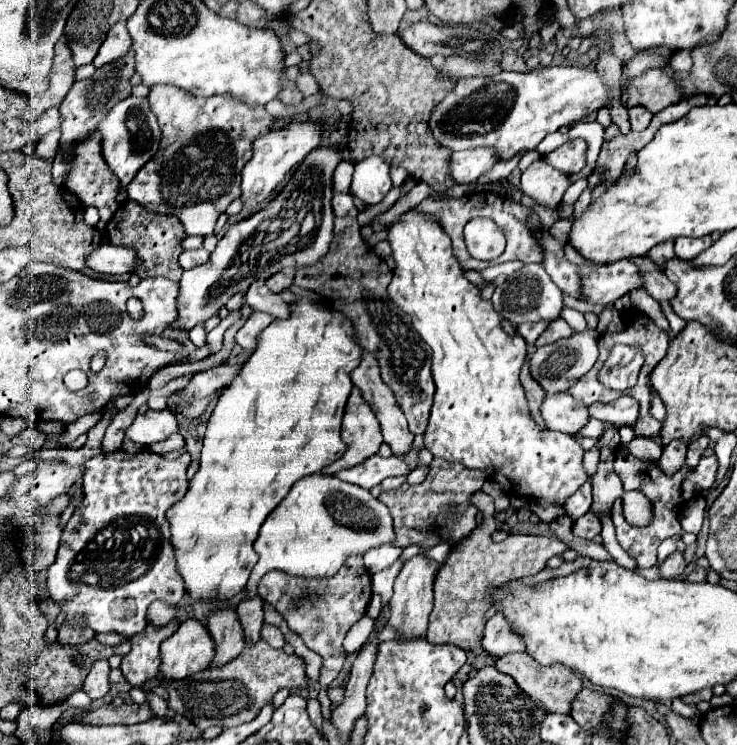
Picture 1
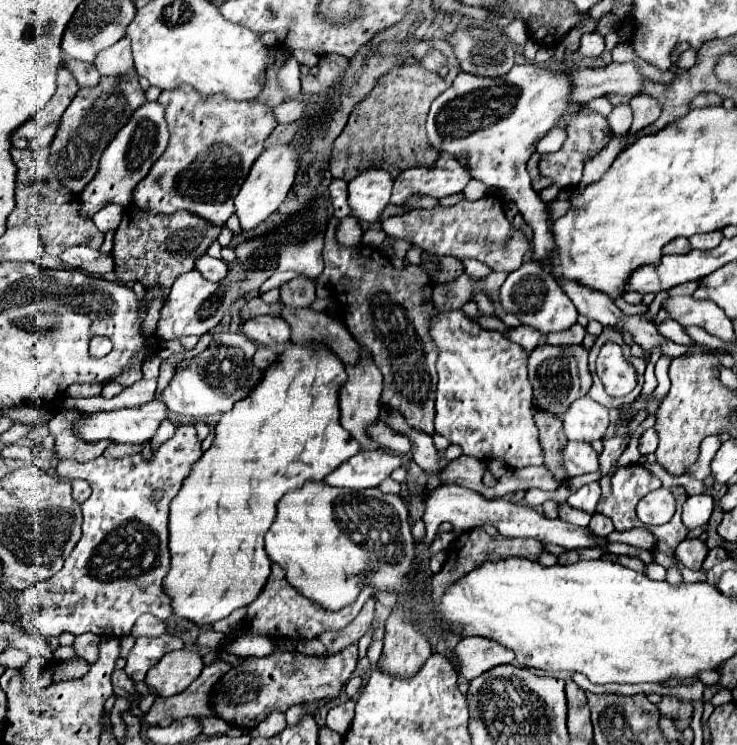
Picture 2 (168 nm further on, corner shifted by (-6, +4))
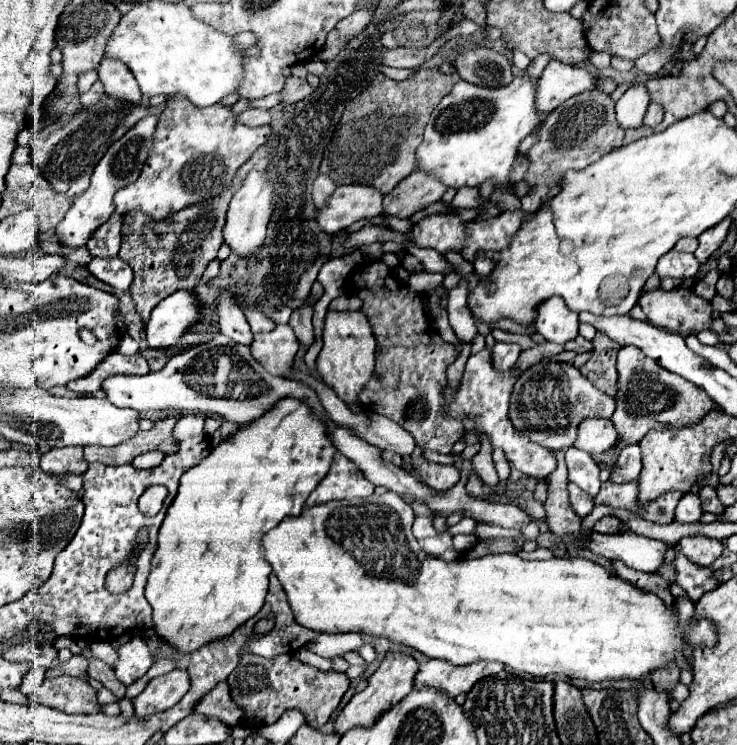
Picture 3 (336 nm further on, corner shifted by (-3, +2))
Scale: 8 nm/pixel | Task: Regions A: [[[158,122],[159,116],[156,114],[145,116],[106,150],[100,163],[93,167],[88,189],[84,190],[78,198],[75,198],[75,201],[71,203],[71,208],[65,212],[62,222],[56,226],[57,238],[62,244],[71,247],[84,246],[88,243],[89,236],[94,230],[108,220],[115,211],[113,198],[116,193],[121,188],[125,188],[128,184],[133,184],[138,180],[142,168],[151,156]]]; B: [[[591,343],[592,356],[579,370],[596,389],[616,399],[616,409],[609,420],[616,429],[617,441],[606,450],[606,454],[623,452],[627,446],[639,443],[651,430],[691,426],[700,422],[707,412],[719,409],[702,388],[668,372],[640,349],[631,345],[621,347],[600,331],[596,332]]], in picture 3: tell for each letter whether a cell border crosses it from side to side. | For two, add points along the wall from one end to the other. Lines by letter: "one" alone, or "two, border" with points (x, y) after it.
A: one
B: two, border (620, 346), (615, 364), (618, 375), (615, 397)

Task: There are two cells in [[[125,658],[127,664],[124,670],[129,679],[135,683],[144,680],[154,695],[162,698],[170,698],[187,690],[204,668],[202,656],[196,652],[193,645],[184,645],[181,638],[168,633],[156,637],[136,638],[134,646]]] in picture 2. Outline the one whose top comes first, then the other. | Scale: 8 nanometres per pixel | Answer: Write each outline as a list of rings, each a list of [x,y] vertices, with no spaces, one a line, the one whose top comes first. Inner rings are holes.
[[[168,633],[156,637],[138,637],[125,657],[127,664],[124,670],[133,682],[143,681],[147,671],[159,663],[163,656],[182,648],[184,648],[183,640]]]
[[[184,645],[182,650],[167,653],[147,671],[144,682],[155,696],[170,698],[187,690],[196,680],[204,664],[202,656],[193,645]]]

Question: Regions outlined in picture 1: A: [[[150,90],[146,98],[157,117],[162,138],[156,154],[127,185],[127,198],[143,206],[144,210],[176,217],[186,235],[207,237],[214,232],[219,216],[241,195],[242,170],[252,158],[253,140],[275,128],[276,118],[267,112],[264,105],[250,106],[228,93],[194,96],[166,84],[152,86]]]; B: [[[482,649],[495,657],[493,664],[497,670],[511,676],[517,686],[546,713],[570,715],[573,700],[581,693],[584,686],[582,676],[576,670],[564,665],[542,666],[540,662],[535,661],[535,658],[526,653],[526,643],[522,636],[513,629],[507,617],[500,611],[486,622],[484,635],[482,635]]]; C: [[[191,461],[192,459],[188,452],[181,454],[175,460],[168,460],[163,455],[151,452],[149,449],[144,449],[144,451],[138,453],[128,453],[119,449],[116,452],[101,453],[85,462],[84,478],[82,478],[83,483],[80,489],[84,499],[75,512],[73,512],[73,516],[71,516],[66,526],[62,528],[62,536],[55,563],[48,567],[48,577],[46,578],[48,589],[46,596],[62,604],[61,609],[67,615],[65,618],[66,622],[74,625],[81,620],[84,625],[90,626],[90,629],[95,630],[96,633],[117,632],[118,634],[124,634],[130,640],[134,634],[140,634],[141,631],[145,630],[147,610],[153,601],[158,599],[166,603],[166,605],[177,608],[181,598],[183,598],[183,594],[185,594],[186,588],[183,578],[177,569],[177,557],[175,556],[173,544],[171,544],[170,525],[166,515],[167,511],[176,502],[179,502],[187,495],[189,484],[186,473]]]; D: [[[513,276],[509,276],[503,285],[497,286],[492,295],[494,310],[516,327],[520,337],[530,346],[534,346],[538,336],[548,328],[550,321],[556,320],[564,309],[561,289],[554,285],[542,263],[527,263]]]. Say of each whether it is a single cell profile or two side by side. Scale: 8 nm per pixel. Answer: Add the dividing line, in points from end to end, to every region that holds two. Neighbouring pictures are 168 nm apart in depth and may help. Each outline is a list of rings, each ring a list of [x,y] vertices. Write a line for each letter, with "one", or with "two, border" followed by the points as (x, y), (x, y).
A: one
B: two, border (525, 651), (512, 651), (495, 657)
C: one
D: two, border (549, 321), (522, 322), (516, 327)

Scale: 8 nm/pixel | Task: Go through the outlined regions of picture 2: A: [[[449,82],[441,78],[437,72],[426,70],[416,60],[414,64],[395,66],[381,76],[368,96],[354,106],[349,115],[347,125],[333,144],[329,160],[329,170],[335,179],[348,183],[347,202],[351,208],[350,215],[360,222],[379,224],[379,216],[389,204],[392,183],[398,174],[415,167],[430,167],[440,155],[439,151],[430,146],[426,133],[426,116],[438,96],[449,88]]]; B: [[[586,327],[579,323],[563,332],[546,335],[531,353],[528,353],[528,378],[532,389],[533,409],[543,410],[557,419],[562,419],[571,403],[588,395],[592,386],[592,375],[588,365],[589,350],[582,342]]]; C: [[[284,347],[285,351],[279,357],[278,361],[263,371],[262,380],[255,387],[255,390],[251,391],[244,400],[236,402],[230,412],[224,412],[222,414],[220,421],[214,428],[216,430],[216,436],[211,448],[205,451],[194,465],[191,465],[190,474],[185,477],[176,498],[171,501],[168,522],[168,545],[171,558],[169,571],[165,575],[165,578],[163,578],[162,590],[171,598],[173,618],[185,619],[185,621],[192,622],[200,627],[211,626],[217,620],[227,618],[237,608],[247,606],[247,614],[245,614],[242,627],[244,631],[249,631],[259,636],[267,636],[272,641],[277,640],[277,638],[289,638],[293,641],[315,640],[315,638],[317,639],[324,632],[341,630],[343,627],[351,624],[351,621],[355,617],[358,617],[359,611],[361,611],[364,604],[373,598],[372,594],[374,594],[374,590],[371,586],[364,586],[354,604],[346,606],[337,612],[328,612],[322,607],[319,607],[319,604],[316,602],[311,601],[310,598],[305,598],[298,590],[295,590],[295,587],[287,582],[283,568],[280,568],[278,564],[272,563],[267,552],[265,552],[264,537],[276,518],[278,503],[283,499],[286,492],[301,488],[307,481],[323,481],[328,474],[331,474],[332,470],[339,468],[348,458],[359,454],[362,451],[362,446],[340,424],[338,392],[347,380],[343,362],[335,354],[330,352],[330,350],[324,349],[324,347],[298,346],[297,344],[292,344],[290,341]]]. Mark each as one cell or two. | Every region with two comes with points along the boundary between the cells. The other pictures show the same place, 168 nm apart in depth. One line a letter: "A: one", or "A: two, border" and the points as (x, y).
A: two, border (392, 181), (386, 169), (372, 167), (363, 170), (347, 182)
B: two, border (544, 341), (553, 345), (581, 345)
C: two, border (272, 563), (270, 574), (262, 590), (247, 606)

